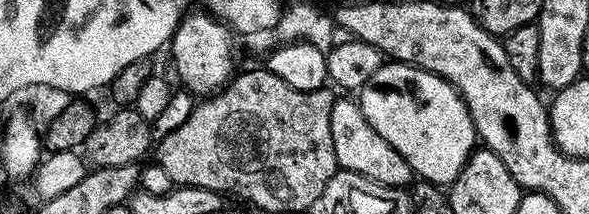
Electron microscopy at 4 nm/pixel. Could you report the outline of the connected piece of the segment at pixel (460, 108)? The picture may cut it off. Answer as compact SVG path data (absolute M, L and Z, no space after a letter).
M399 62L385 63L359 91L360 109L375 131L409 163L422 180L449 185L460 173L477 143L475 125L463 97L447 80L424 69Z

